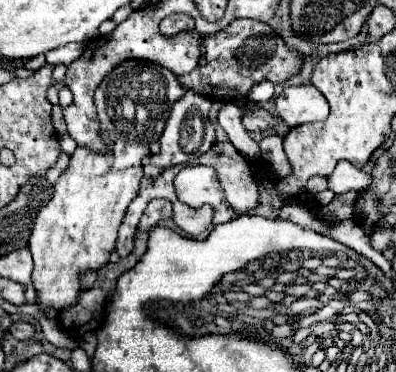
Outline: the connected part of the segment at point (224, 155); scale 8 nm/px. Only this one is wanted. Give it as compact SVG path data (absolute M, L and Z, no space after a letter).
M218 142L210 150L210 166L218 172L226 200L232 208L248 214L260 200L250 162L230 142Z

